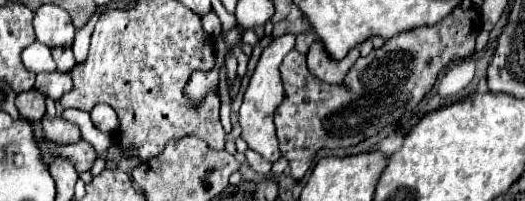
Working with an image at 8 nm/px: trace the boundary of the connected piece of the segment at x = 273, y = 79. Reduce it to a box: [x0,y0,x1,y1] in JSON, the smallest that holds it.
[239,33,295,163]

